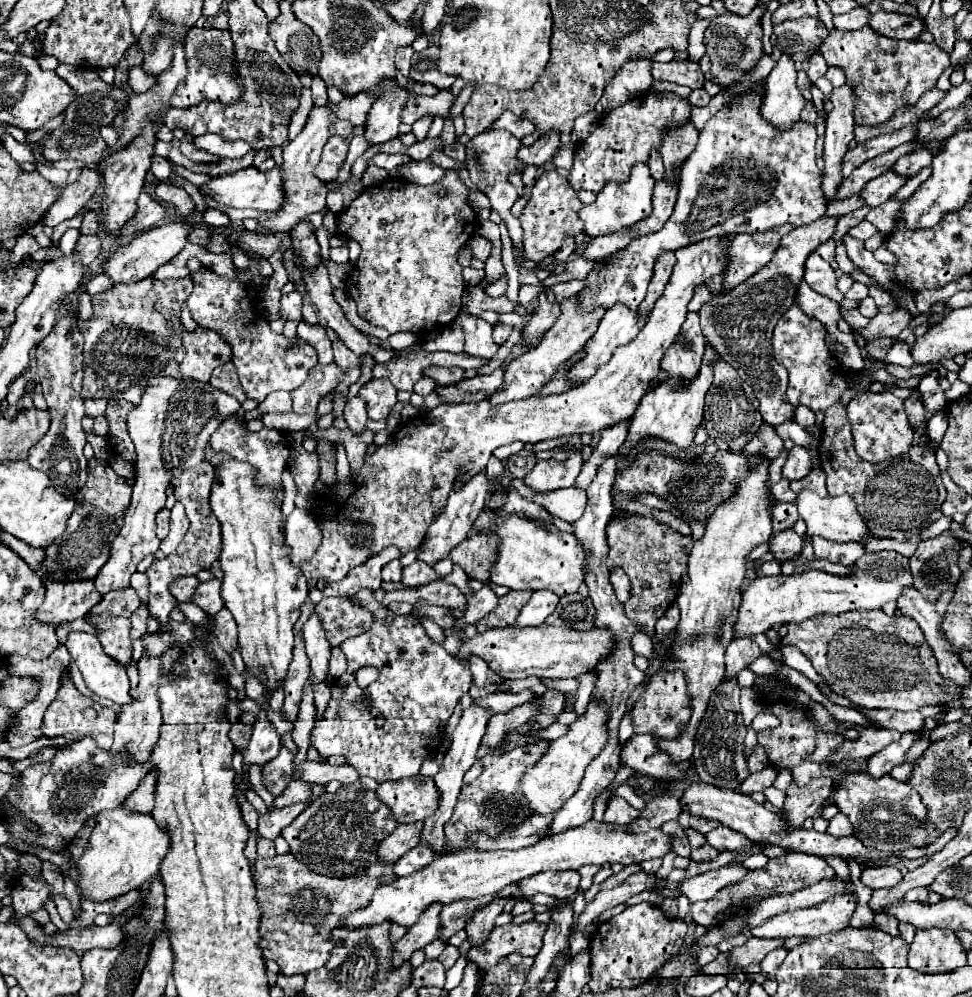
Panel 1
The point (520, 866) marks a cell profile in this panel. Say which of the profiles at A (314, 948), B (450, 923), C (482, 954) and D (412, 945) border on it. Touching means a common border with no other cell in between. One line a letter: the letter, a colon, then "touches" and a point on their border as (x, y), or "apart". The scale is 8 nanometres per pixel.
A: touches (367, 901)
B: touches (466, 899)
C: apart
D: touches (423, 912)

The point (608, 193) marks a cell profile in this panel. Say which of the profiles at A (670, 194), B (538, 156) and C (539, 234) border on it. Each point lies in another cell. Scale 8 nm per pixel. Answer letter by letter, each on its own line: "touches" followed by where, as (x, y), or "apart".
A: touches (651, 207)
B: apart
C: touches (580, 218)

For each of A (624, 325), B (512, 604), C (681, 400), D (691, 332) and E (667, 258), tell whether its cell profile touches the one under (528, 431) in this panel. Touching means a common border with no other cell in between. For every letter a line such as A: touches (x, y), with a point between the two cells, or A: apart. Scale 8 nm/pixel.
A: touches (619, 347)
B: apart
C: touches (641, 399)
D: touches (672, 342)
E: touches (672, 268)

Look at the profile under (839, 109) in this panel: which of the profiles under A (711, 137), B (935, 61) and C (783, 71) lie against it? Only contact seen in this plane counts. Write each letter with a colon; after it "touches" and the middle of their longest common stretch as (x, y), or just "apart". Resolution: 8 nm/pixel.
A: touches (821, 188)
B: touches (854, 102)
C: apart

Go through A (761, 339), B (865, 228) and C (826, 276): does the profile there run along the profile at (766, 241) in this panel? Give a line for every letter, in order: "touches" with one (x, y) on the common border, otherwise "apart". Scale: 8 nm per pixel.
A: touches (764, 266)
B: apart
C: apart

